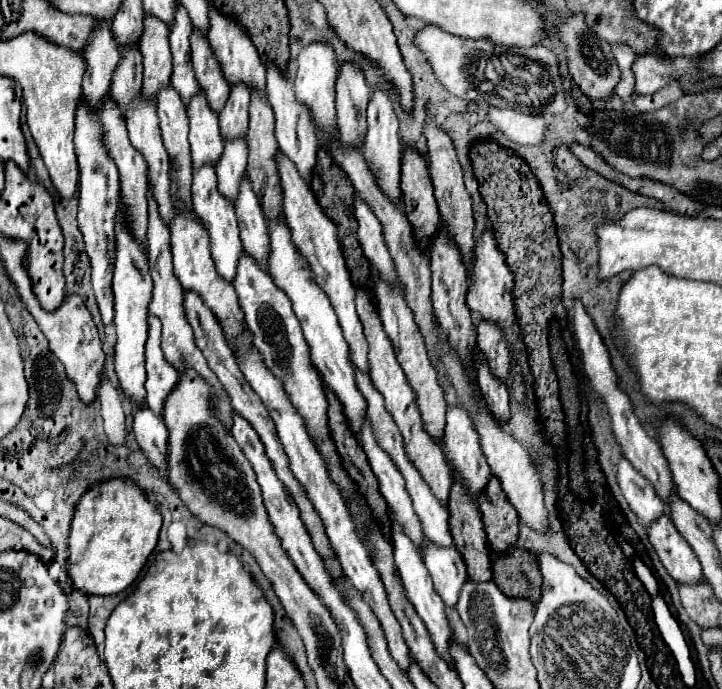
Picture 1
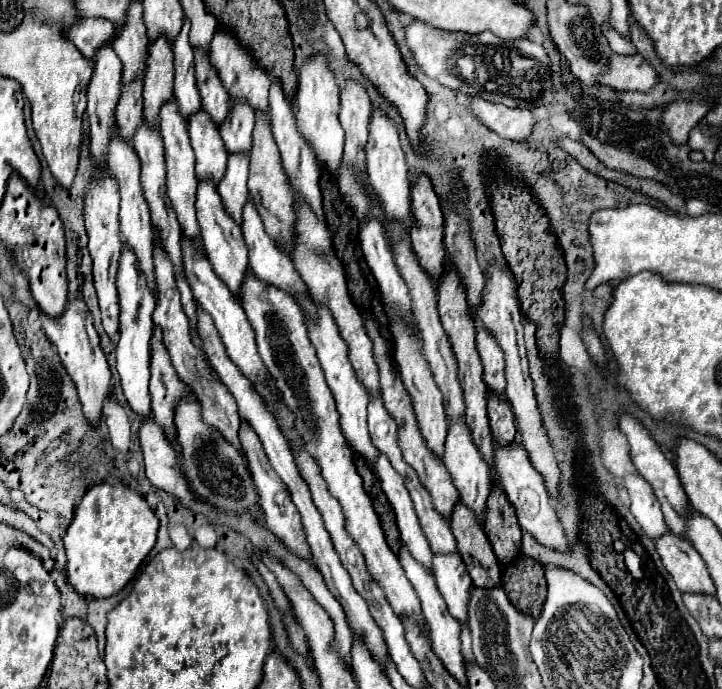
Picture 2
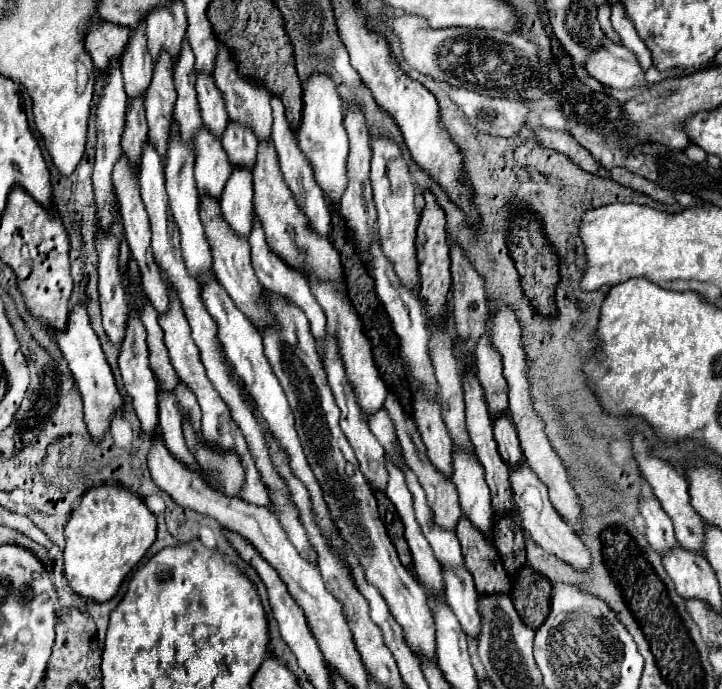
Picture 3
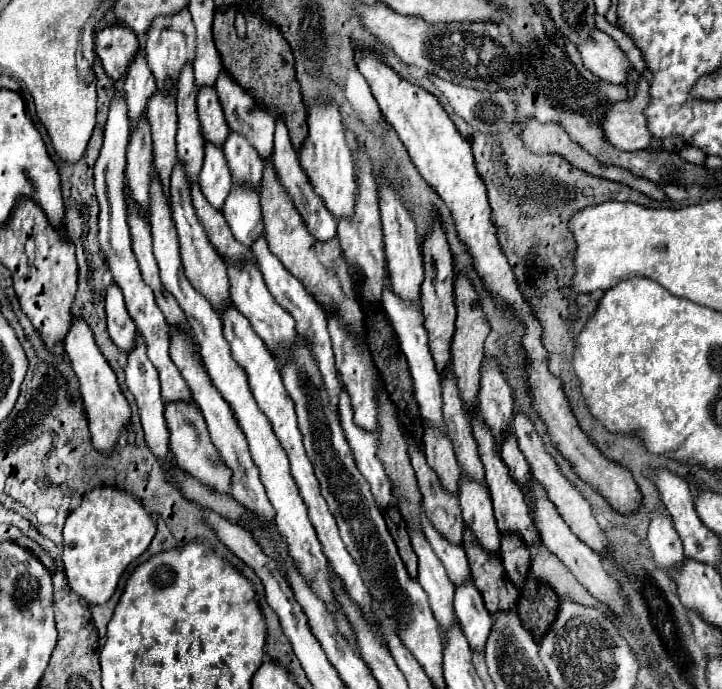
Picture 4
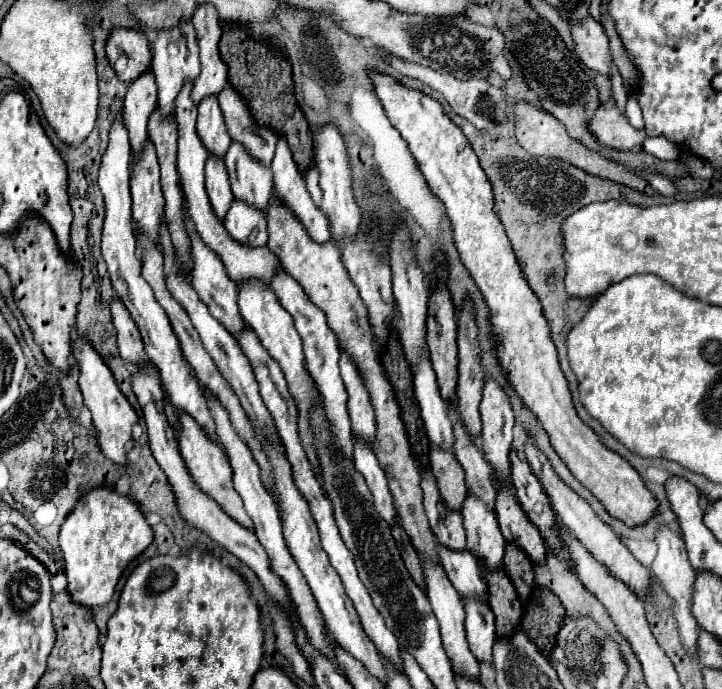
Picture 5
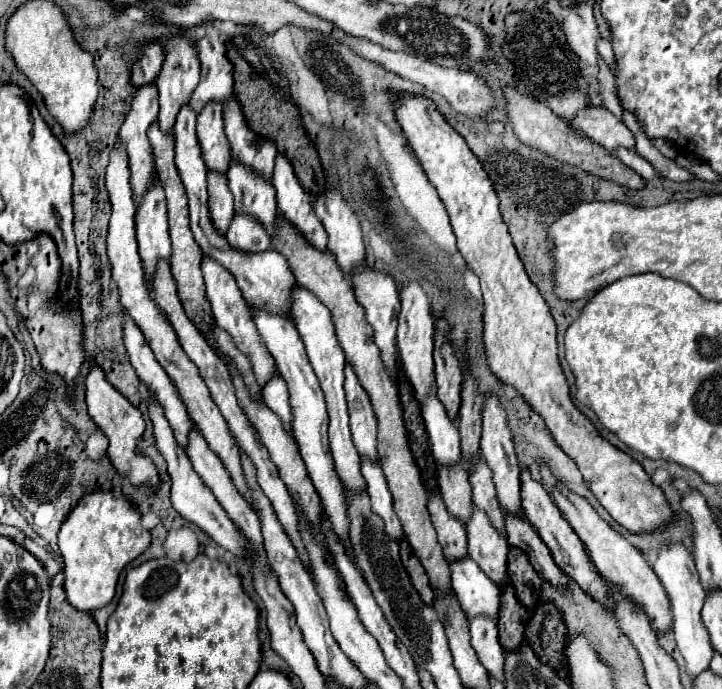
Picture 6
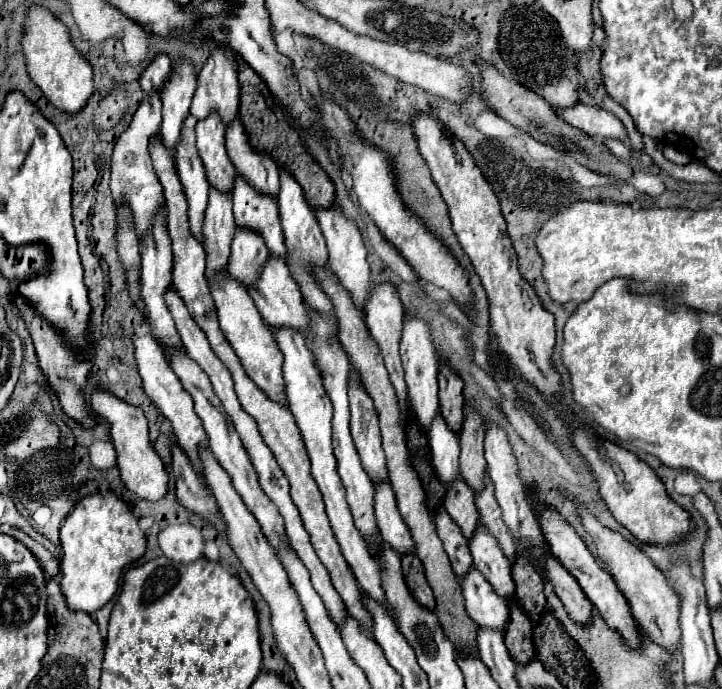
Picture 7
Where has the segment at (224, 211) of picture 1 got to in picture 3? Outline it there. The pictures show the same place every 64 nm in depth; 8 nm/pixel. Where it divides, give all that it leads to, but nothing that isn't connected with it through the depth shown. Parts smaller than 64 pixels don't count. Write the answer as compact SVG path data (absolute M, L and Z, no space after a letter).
M200 194L200 220L204 224L204 232L208 236L208 244L212 244L212 262L216 264L216 278L218 282L226 288L228 296L234 300L234 304L258 326L262 328L264 324L270 322L270 314L266 306L262 304L262 284L256 280L252 264L250 264L250 246L248 240L242 236L236 236L232 232L230 224L220 216L220 202L212 196Z

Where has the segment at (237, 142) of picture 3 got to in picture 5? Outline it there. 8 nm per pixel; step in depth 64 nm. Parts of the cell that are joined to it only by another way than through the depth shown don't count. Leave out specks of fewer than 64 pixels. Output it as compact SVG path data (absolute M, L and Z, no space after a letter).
M232 142L226 156L224 156L228 174L230 174L230 186L232 194L238 200L250 202L252 206L266 210L270 194L272 194L272 170L270 166L256 164L240 144Z

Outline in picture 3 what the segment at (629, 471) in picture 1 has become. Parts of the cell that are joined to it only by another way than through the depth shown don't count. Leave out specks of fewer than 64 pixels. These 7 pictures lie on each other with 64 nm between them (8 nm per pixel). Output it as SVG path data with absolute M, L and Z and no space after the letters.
M642 494L640 502L638 502L638 512L646 522L646 538L656 552L664 554L666 550L670 550L678 544L674 538L672 520L666 516L666 512L662 512L658 500Z

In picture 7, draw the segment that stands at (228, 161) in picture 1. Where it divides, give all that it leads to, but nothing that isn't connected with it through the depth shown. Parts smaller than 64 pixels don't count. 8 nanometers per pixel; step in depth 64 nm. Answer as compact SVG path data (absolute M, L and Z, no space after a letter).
M236 228L230 250L232 258L228 262L228 272L246 286L254 284L256 274L264 266L264 260L268 260L268 248L264 248L264 240L260 240L256 232Z

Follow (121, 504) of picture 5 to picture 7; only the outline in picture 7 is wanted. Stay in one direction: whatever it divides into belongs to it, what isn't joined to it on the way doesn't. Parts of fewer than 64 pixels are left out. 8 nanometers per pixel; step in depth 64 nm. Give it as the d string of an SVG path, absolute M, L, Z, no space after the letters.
M112 492L82 498L60 528L62 592L72 610L96 612L118 590L122 570L146 552L146 532L138 526L134 510Z

